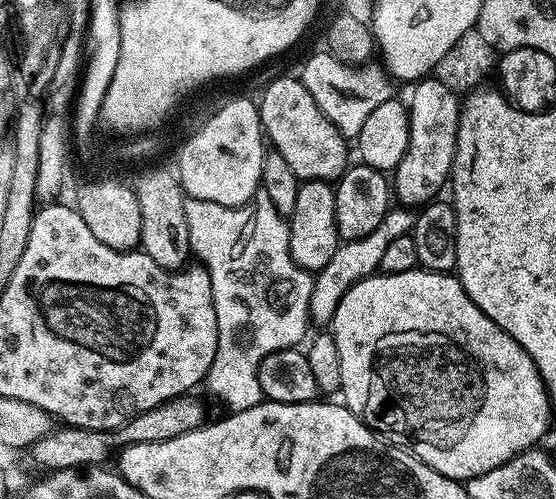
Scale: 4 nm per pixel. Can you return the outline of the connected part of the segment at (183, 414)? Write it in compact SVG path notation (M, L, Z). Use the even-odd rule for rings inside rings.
M196 395L175 397L137 417L131 417L118 429L78 429L75 427L56 427L45 437L38 439L26 449L26 455L40 471L53 469L79 469L86 465L99 465L107 462L107 457L134 443L162 443L186 431L194 431L205 424L204 405Z

